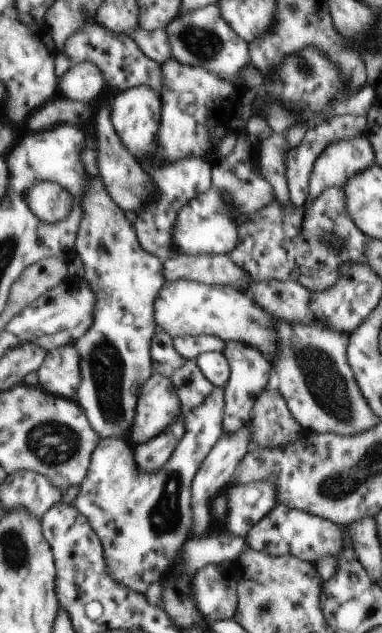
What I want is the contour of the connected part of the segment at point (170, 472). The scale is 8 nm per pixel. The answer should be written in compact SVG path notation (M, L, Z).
M215 386L198 408L183 414L184 429L182 439L171 453L170 459L158 471L140 471L134 463L133 453L122 438L100 438L100 443L91 453L87 477L80 483L79 492L72 505L81 513L98 536L103 551L103 560L110 577L136 593L146 593L150 583L159 582L167 575L176 559L176 553L191 536L192 511L188 509L190 481L198 465L207 457L219 436L222 436L223 387Z

